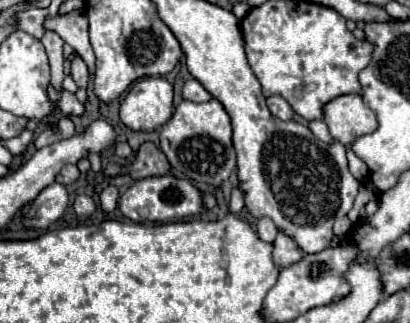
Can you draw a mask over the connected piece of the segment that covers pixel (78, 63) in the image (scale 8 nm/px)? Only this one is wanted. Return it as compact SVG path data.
M82 58L72 60L72 78L74 78L78 88L86 88L86 84L88 84L88 68L86 68Z

